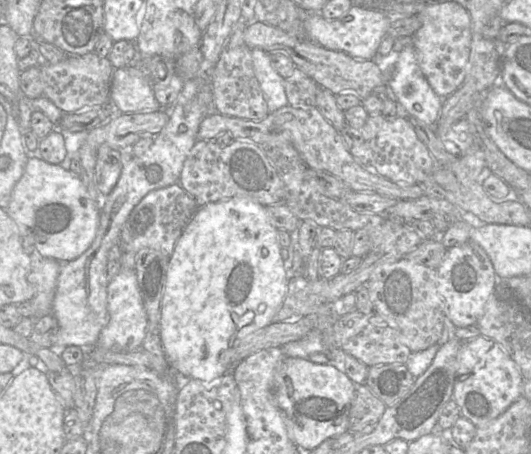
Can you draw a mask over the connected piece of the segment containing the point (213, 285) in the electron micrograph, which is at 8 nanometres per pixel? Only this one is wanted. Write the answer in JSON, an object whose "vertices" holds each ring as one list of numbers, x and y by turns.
{"vertices":[[235,196,198,207,170,256,161,300,161,344,174,371,202,381,221,377,229,366,220,363,220,353,273,322,284,301,289,280,280,248,277,229,269,221,266,206,252,198]]}

